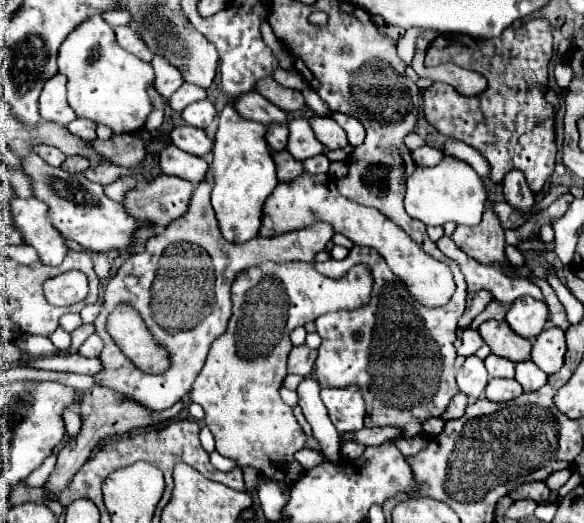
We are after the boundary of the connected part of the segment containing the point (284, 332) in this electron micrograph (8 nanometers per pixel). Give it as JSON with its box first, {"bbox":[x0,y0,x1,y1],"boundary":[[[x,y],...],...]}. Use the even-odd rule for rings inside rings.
{"bbox":[190,263,372,475],"boundary":[[[262,263],[250,269],[244,269],[236,275],[232,283],[232,317],[228,321],[228,329],[222,337],[218,337],[208,353],[208,359],[198,373],[192,389],[190,401],[204,407],[206,417],[204,423],[210,427],[216,439],[216,451],[222,457],[232,459],[238,467],[254,467],[264,475],[266,463],[272,467],[286,471],[284,465],[296,463],[294,453],[304,447],[306,435],[292,415],[292,407],[280,399],[278,389],[286,377],[286,357],[292,349],[290,333],[292,329],[318,319],[324,313],[340,311],[340,309],[356,309],[368,301],[372,291],[372,277],[362,267],[350,269],[342,279],[328,279],[320,275],[312,263]]]}

